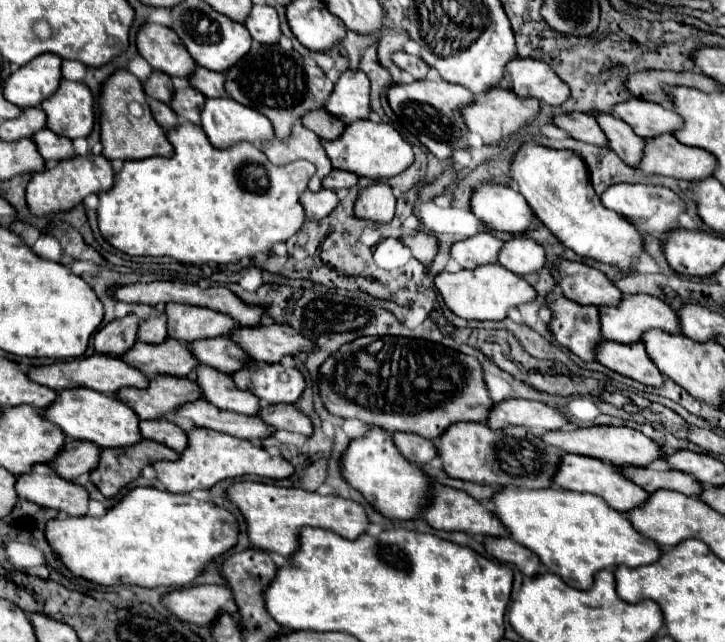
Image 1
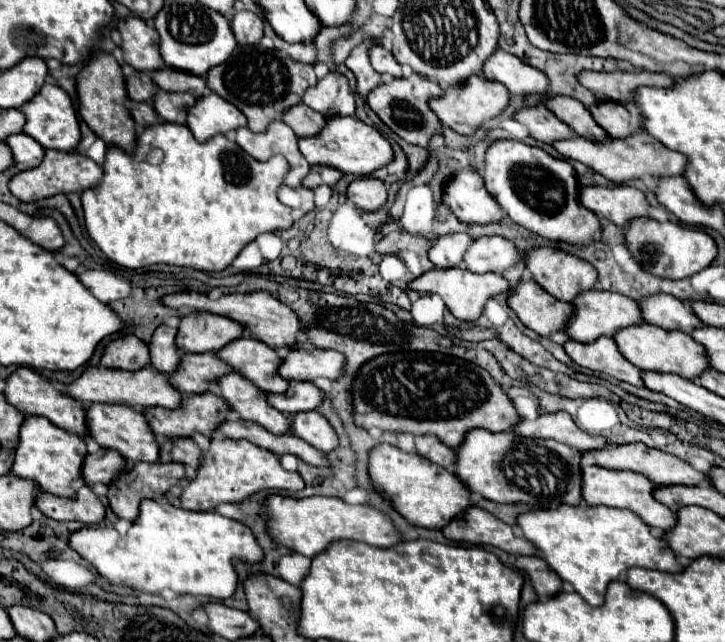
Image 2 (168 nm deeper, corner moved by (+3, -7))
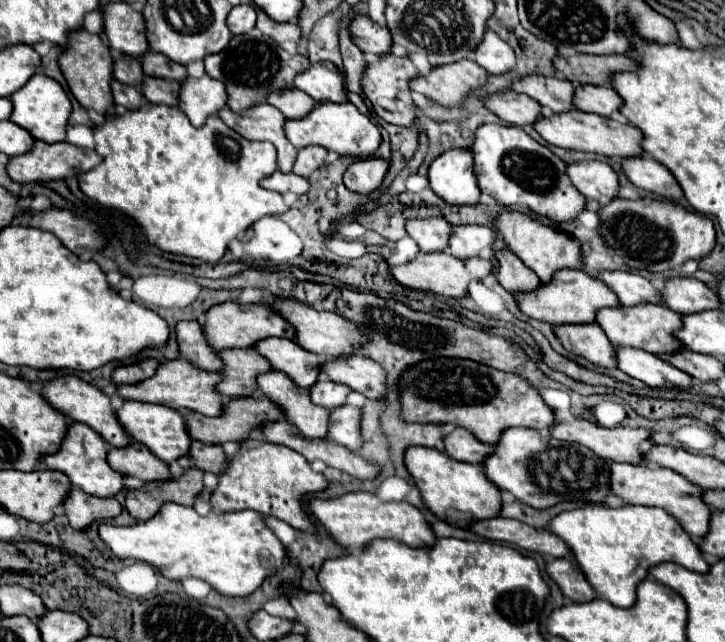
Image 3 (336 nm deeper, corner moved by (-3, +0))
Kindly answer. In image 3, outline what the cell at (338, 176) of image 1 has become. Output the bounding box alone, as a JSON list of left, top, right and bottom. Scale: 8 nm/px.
[293,146,327,178]

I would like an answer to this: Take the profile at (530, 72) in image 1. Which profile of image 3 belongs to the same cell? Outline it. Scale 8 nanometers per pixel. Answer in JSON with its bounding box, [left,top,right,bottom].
[475,30,515,74]

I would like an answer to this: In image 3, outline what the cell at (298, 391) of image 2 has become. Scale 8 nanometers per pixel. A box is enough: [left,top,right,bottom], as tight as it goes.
[311,380,351,408]

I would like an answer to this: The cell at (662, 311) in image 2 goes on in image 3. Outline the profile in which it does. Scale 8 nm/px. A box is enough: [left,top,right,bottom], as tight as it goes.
[597,270,661,306]

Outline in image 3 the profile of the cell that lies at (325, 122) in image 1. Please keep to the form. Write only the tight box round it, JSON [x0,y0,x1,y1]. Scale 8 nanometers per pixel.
[267,88,315,118]

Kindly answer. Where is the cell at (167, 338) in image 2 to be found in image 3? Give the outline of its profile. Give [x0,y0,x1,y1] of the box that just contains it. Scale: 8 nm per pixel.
[177,322,223,372]

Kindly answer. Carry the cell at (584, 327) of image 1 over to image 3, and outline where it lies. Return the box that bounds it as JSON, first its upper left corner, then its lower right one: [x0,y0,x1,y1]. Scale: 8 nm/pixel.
[495,248,541,292]

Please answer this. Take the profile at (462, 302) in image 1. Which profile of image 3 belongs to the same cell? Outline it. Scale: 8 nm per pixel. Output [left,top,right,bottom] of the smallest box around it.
[391,252,493,300]

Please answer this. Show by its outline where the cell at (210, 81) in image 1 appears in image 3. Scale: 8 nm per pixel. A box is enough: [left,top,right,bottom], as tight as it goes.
[139,50,187,82]

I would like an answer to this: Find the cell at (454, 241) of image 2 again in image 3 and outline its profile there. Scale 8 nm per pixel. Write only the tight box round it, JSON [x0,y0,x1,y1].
[405,218,451,252]

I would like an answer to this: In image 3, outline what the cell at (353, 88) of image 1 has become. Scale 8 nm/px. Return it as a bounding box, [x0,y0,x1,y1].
[295,62,347,102]

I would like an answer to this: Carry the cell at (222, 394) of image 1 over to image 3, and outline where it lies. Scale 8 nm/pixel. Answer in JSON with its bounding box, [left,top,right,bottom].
[259,372,329,438]

